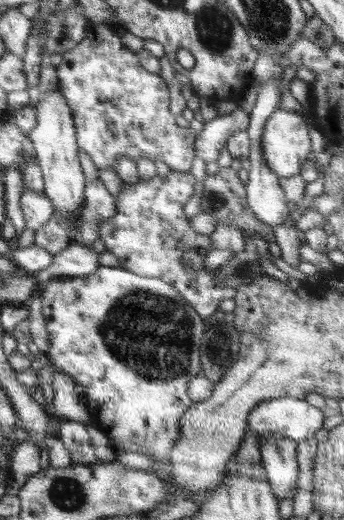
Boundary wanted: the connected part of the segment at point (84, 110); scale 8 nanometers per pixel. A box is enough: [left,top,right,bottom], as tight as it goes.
[55,23,195,171]

